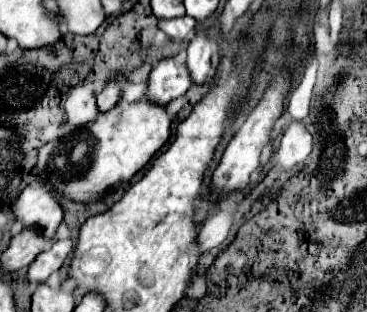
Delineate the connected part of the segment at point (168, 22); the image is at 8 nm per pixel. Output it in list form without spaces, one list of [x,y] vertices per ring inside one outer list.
[[[179,17],[179,19],[161,19],[159,21],[159,29],[173,41],[185,41],[195,27],[195,19],[193,17]]]

